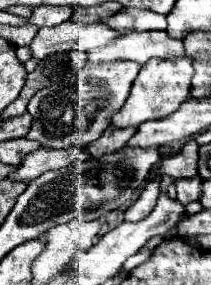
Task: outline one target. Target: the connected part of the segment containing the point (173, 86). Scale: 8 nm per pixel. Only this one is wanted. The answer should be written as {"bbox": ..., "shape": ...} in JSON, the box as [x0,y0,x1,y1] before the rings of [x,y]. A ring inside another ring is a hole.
{"bbox":[111,56,193,128],"shape":[[[187,56],[177,58],[177,60],[161,60],[153,58],[147,64],[143,64],[139,76],[133,82],[131,94],[125,102],[125,106],[111,118],[111,124],[115,128],[129,128],[129,126],[141,126],[147,120],[159,120],[165,118],[167,114],[173,114],[187,98],[191,90],[191,78],[193,78],[193,66]]]}

